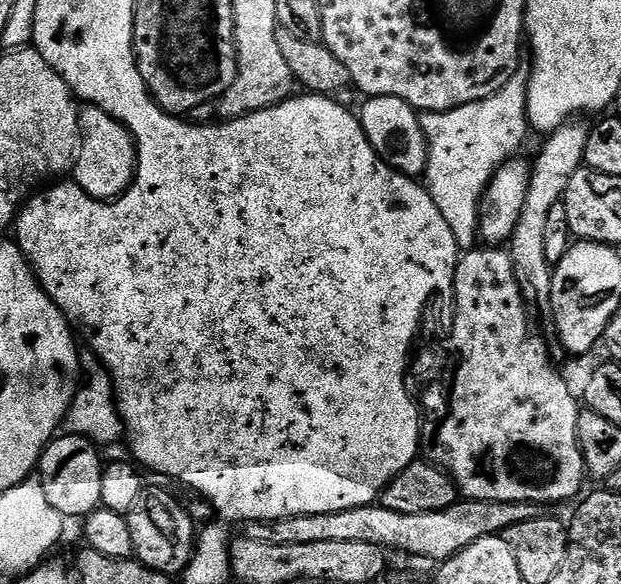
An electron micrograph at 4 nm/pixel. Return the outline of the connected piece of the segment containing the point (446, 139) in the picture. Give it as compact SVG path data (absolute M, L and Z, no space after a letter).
M527 68L517 69L516 74L506 83L506 87L490 95L490 99L466 103L445 113L420 113L420 126L428 140L428 165L424 168L426 188L430 199L434 199L434 207L442 211L442 219L446 219L450 231L454 231L455 243L459 250L475 248L480 228L480 203L484 199L484 192L497 171L513 160L519 154L516 152L528 141L528 74Z

